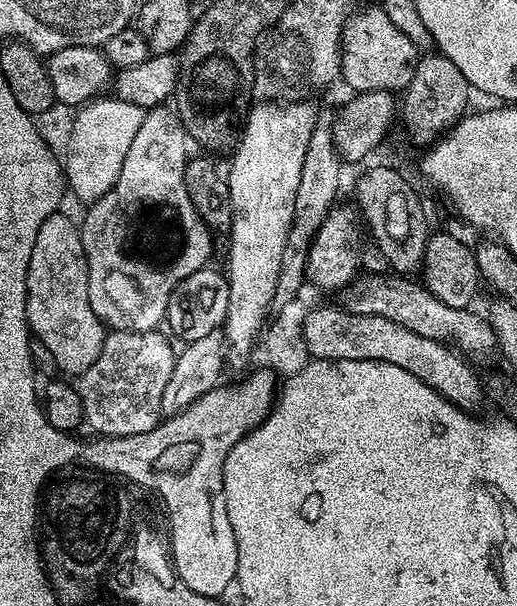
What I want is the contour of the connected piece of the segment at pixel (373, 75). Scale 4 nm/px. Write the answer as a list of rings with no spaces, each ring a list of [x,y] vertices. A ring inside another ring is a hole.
[[[353,16],[348,19],[340,37],[340,78],[349,86],[352,92],[371,90],[387,90],[389,92],[403,91],[410,84],[414,76],[414,68],[418,61],[418,47],[412,43],[410,36],[402,32],[390,20],[383,16],[377,18],[359,18]]]

